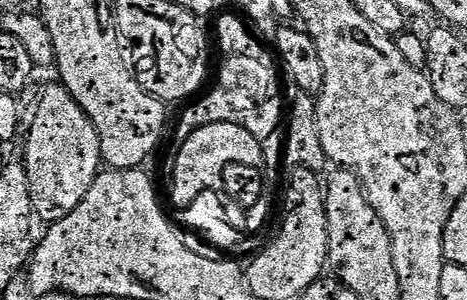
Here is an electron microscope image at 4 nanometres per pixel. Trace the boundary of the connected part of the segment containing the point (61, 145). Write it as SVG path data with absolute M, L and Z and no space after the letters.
M54 83L43 93L31 130L27 133L27 157L29 191L33 207L44 223L65 219L85 199L89 187L93 187L101 172L101 147L93 123L83 114L83 108L62 83Z

